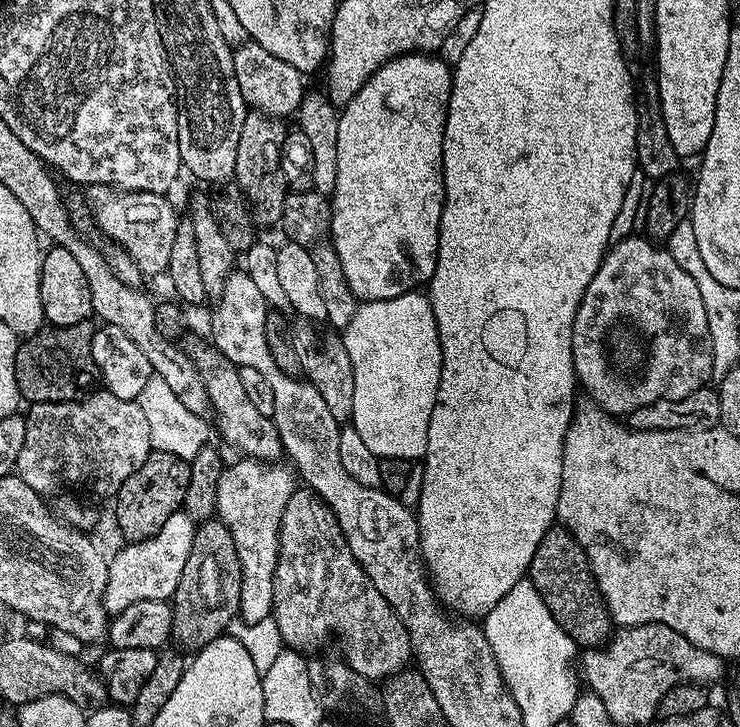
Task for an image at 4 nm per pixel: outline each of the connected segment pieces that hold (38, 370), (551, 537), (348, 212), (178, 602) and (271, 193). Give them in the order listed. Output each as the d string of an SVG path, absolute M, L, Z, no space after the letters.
M91 319L65 328L45 326L27 337L16 350L16 377L23 399L32 404L67 402L93 391L98 380L92 343L97 325Z
M554 526L546 538L542 538L532 559L530 579L538 594L542 594L546 606L550 606L550 614L554 614L558 626L570 634L577 646L591 650L607 645L614 632L613 618L592 573L586 550L567 528Z
M417 50L411 54L395 56L388 60L370 77L363 86L356 91L352 101L343 105L339 113L336 125L338 126L338 138L336 149L336 190L331 193L332 227L330 229L330 243L336 249L338 262L342 262L342 274L346 274L346 282L355 294L357 301L385 300L401 296L404 292L410 292L427 285L432 279L436 269L438 258L438 246L440 245L440 219L444 213L444 167L442 166L442 154L444 153L444 127L448 117L448 103L452 93L452 68L447 60L436 54L425 54Z
M208 518L205 519L204 525L199 525L196 528L196 533L192 539L192 545L190 546L190 558L186 558L186 566L182 570L182 578L178 582L178 590L174 597L174 603L172 607L172 636L174 640L181 644L184 648L189 648L189 653L195 654L200 651L200 649L207 646L214 638L225 635L229 631L228 628L232 624L232 619L235 621L237 619L240 610L240 595L242 594L242 566L240 565L240 559L238 558L238 550L234 546L234 538L227 525L224 524L223 520L220 518Z
M255 110L249 111L244 119L238 142L238 156L235 158L237 185L248 199L251 210L251 214L244 216L248 218L244 222L268 226L283 217L288 193L286 176L282 170L282 148L286 140L286 128L283 124L279 117Z

